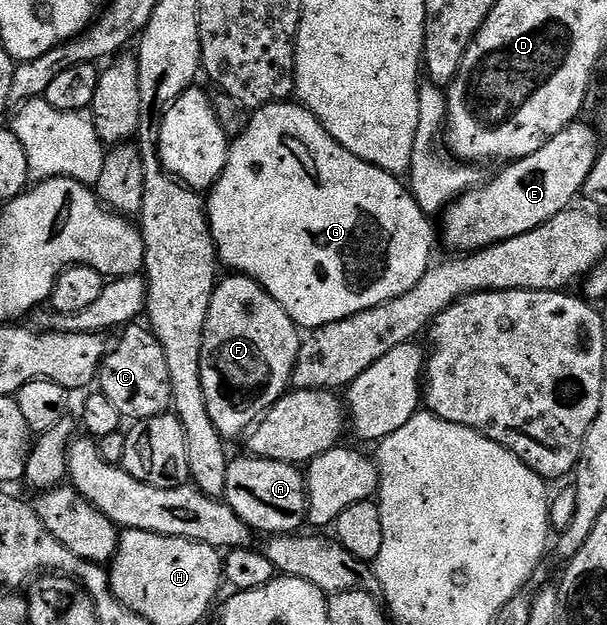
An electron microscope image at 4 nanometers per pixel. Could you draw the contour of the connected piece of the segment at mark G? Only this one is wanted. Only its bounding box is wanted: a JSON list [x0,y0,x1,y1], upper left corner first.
[207,102,435,330]

